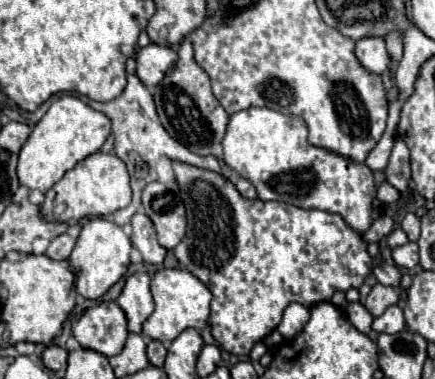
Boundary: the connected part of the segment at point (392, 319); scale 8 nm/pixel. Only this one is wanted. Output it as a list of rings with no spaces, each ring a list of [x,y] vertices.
[[[390,306],[382,316],[374,318],[372,322],[372,330],[376,330],[378,334],[396,334],[396,332],[402,332],[406,326],[404,322],[404,314],[402,314],[402,308],[400,306]]]

